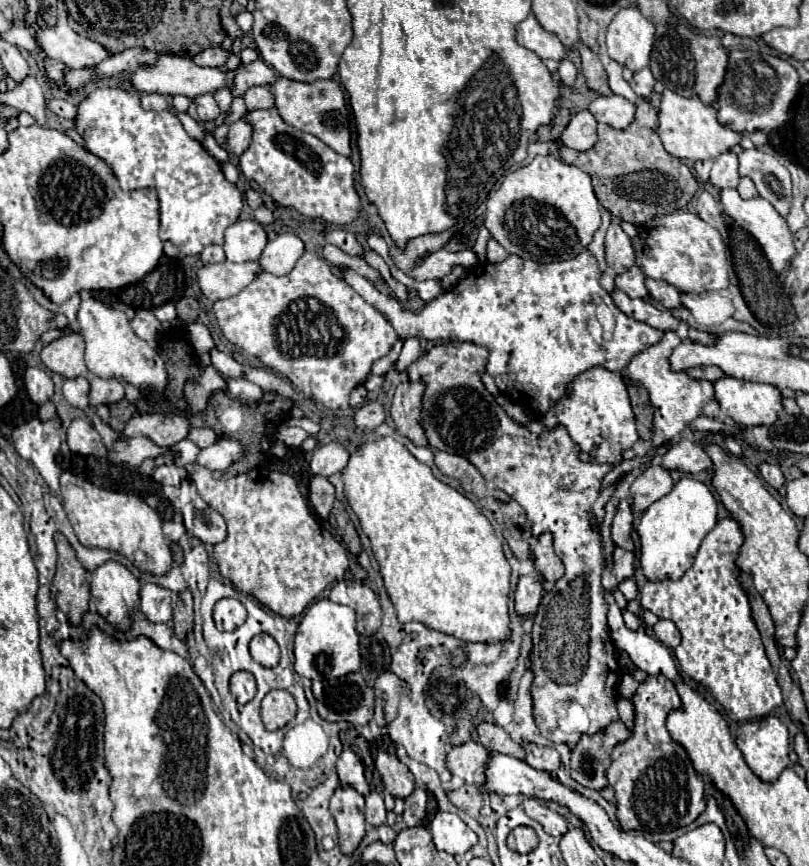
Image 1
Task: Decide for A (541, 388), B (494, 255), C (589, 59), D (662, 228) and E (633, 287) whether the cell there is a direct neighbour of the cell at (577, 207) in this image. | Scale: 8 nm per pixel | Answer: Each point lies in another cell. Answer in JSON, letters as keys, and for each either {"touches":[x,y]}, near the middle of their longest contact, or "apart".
{"A":{"touches":[544,262]},"B":{"touches":[500,244]},"C":"apart","D":"apart","E":"apart"}

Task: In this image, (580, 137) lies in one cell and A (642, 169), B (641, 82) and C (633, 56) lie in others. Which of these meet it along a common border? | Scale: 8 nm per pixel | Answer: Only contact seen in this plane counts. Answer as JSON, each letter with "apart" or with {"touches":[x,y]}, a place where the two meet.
{"A":{"touches":[587,148]},"B":"apart","C":"apart"}

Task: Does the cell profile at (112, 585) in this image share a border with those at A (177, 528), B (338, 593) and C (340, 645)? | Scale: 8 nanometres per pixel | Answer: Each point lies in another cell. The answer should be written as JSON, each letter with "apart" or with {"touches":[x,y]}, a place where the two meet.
{"A":"apart","B":"apart","C":"apart"}

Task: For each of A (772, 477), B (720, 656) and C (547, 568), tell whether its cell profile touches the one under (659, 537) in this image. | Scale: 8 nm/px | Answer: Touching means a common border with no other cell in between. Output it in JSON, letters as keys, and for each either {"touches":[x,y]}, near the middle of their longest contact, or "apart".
{"A":"apart","B":{"touches":[689,566]},"C":"apart"}

